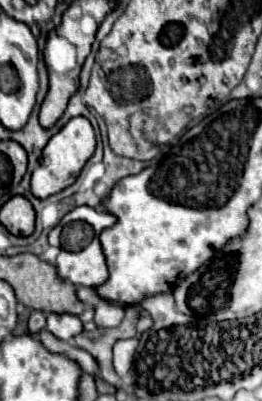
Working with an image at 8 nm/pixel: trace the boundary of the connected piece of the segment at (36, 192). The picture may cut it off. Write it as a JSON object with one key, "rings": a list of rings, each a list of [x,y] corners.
{"rings":[[[83,116],[71,118],[43,148],[43,158],[41,158],[41,166],[33,170],[31,174],[31,192],[35,198],[47,198],[51,194],[61,192],[63,188],[71,186],[81,168],[85,166],[85,162],[93,156],[95,152],[95,130],[91,126],[91,122]]]}

